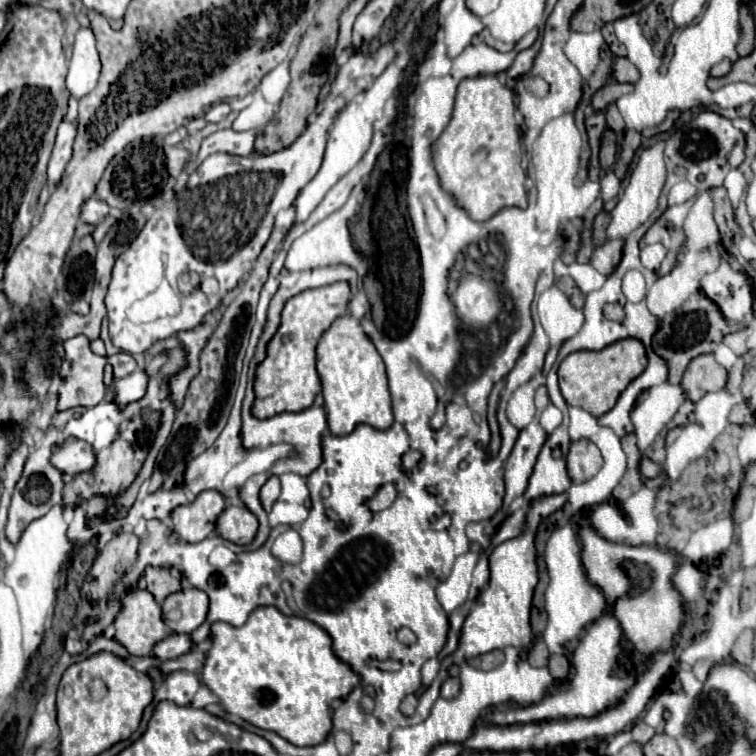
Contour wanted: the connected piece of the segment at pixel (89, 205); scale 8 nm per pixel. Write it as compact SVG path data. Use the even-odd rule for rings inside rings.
M90 197L82 207L80 219L88 225L98 225L108 215L108 211L110 211L110 207L106 203L102 203L98 197Z

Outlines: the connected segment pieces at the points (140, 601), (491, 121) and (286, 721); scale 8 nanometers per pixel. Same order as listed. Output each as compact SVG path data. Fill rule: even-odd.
M142 589L128 591L120 603L122 603L122 609L114 619L114 629L116 629L114 639L120 645L124 645L130 655L152 655L154 643L158 643L168 635L168 629L160 617L162 615L160 605L154 601L154 597L148 591L142 591Z
M482 75L464 79L456 91L456 103L452 111L452 119L442 135L432 143L432 163L438 173L440 185L448 195L456 199L456 205L468 213L474 221L486 221L502 207L520 207L526 209L526 191L522 171L522 149L520 149L520 129L514 117L514 91L506 89L496 75Z
M276 607L254 609L242 627L212 623L210 639L212 647L206 651L200 681L220 699L222 709L232 719L242 719L258 729L274 731L298 747L318 745L326 739L332 729L330 703L334 699L344 699L358 685L358 675L354 675L350 667L332 653L330 637L324 629L310 619L288 617Z

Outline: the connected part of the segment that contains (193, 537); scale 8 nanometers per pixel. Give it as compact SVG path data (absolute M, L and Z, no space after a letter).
M202 491L192 503L180 505L170 513L172 535L188 543L206 539L214 531L214 521L224 507L224 495L218 491Z

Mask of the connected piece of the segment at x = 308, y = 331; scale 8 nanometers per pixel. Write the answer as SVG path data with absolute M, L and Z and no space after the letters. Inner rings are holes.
M332 283L318 289L308 289L286 301L280 327L266 345L266 357L256 367L254 375L254 403L252 415L258 419L276 413L300 413L308 409L320 393L320 379L316 373L316 343L330 323L346 313L350 287L346 283Z

